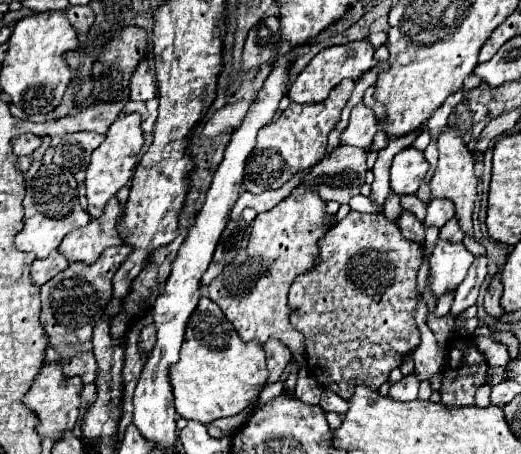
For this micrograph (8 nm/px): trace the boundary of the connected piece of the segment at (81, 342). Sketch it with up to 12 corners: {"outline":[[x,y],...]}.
{"outline":[[132,246],[72,262],[40,286],[64,376],[96,378],[94,326]]}

